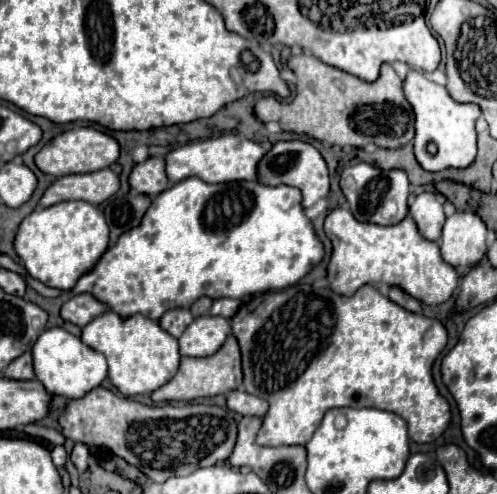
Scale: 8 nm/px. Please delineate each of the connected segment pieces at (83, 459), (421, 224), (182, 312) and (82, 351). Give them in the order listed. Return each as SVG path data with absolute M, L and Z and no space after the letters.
M77 442L75 446L73 446L73 452L71 452L71 462L75 464L75 468L79 470L79 472L85 472L87 470L87 458L89 458L89 450L87 450L87 446L85 444L81 444L81 442Z
M423 192L419 196L415 196L409 204L409 214L415 220L419 234L425 240L439 240L441 238L441 230L445 224L445 214L443 214L443 206L437 200L435 194Z
M179 308L179 310L169 310L169 312L165 312L165 314L161 316L161 320L159 320L159 326L161 326L165 332L169 332L171 336L179 338L179 336L183 334L183 330L185 330L191 322L193 322L191 312L185 310L185 308Z
M49 328L31 348L35 378L47 388L51 394L67 396L67 398L83 398L89 390L97 388L107 376L105 356L85 346L77 336L69 334L65 328Z

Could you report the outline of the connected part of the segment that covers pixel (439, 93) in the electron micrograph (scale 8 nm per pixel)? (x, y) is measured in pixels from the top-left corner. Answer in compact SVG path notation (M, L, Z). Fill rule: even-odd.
M411 70L405 80L405 96L415 112L415 156L421 168L429 172L439 172L445 168L469 168L477 156L477 132L475 120L481 116L481 108L477 104L459 104L449 92L427 80L421 72ZM433 142L437 146L437 154L429 154L427 146Z

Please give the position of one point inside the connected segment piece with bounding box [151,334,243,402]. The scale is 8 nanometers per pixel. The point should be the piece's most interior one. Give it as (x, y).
(197, 377)

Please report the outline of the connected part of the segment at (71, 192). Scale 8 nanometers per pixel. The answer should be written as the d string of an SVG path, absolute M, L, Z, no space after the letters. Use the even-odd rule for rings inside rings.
M105 168L89 174L69 174L53 180L39 200L39 208L53 206L63 200L85 200L101 204L119 190L119 176Z

